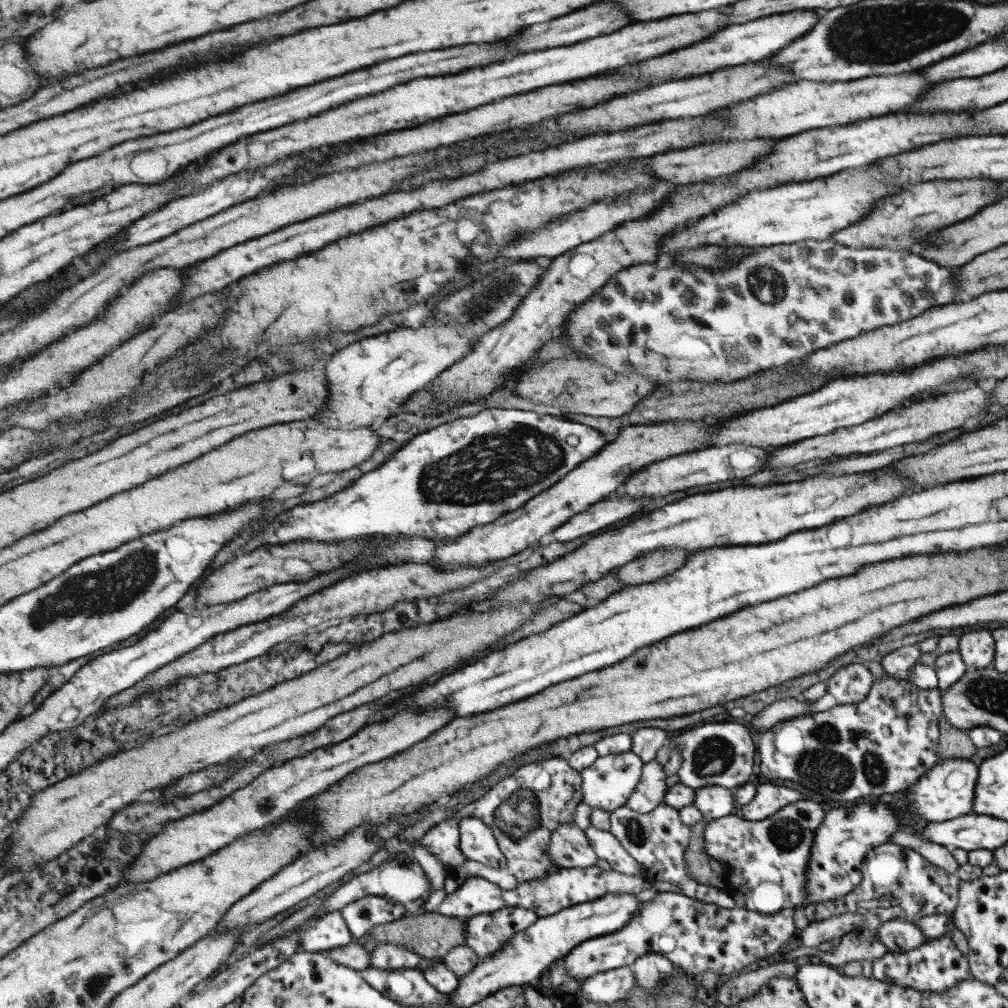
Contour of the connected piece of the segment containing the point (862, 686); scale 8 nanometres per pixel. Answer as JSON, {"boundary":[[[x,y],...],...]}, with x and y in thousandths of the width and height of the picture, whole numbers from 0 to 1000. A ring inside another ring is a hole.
{"boundary":[[[848,658],[832,663],[818,677],[820,687],[830,699],[846,699],[858,693],[867,676],[866,671],[856,659]]]}

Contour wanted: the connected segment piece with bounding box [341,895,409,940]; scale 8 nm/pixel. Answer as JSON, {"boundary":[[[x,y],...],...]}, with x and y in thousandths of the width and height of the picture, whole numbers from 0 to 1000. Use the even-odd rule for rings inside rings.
{"boundary":[[[370,888],[349,895],[338,905],[353,933],[366,927],[376,917],[400,911],[400,907],[406,904],[399,897],[387,894],[384,890]]]}

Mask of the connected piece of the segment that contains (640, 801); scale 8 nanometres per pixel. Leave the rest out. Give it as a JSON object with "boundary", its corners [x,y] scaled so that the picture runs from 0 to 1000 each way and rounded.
{"boundary":[[[649,754],[638,758],[634,774],[624,789],[621,799],[636,808],[648,804],[659,796],[661,771],[657,761]]]}

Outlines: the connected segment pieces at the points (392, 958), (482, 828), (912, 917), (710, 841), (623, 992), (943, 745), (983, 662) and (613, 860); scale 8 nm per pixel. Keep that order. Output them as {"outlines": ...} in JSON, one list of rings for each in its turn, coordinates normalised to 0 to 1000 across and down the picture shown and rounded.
{"outlines":[[[[377,937],[369,944],[368,960],[377,962],[415,961],[416,946],[402,941],[398,937]]],[[[464,811],[455,815],[456,843],[464,851],[487,861],[500,861],[504,856],[490,823],[481,814]]],[[[880,835],[865,841],[858,848],[853,856],[853,874],[840,887],[828,893],[801,898],[797,905],[803,916],[813,915],[823,909],[832,909],[839,905],[849,905],[855,909],[854,921],[866,926],[873,917],[880,914],[898,914],[907,917],[915,909],[942,909],[949,897],[951,874],[952,872],[948,868],[939,867],[935,861],[920,855],[910,844]]],[[[791,794],[755,814],[739,814],[721,809],[701,815],[696,842],[702,851],[716,857],[717,883],[725,889],[728,899],[756,908],[795,900],[800,890],[800,865],[807,826],[817,811],[818,806],[813,798]]],[[[614,959],[580,970],[575,984],[588,995],[607,995],[620,991],[629,976],[631,972],[624,959]]],[[[934,708],[930,718],[931,736],[930,750],[936,753],[957,753],[961,754],[968,746],[968,741],[963,737],[961,731],[951,722],[941,719]]],[[[962,625],[952,630],[948,645],[959,663],[978,663],[986,654],[985,636],[981,625]]],[[[588,819],[582,820],[579,824],[583,838],[588,845],[604,857],[606,863],[616,867],[630,869],[637,866],[637,861],[626,851],[625,847],[614,837],[614,834],[603,824],[596,824]]]]}

